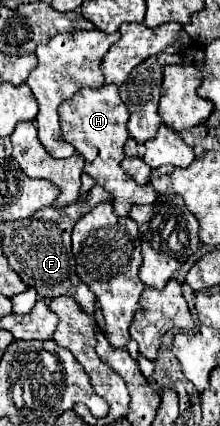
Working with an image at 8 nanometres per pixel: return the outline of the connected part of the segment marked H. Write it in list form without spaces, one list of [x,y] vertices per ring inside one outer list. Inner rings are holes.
[[[105,84],[101,88],[83,88],[73,98],[65,100],[59,106],[63,138],[75,146],[75,150],[85,158],[83,172],[89,174],[99,186],[103,186],[111,194],[111,204],[117,216],[129,216],[131,206],[135,204],[151,204],[157,200],[157,192],[151,184],[139,186],[123,168],[121,160],[125,158],[123,146],[129,138],[127,120],[129,112],[119,98],[115,84]]]

